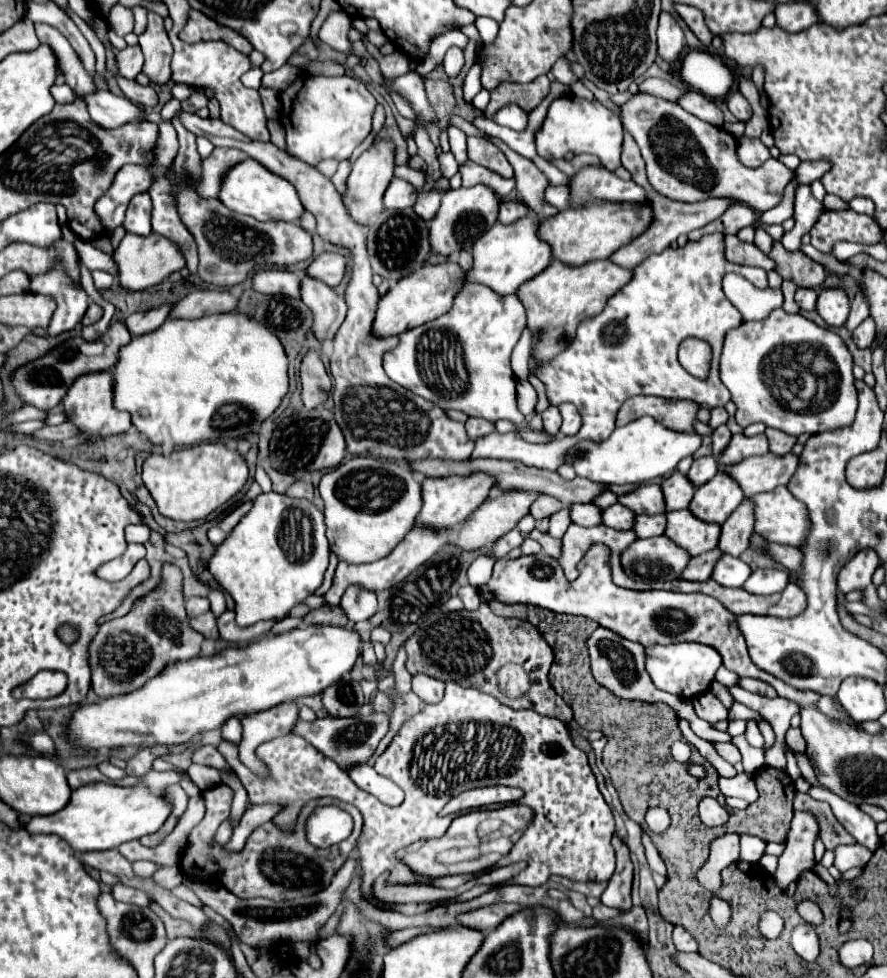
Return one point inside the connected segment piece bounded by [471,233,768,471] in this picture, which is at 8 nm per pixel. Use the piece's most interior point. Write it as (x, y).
(631, 348)

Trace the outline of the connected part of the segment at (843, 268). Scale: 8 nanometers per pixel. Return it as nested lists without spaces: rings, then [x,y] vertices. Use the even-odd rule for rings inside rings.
[[[801,243],[800,249],[808,255],[812,260],[824,266],[826,271],[837,273],[840,275],[847,274],[851,270],[851,266],[838,261],[834,256],[824,254],[814,248],[811,244]]]

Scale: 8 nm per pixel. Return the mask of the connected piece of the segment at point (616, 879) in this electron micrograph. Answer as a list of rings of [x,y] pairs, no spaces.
[[[614,833],[612,845],[616,849],[616,871],[612,879],[608,881],[606,891],[602,893],[600,901],[606,907],[614,909],[632,909],[632,899],[630,899],[630,889],[632,889],[632,861],[630,861],[630,851],[628,845]]]

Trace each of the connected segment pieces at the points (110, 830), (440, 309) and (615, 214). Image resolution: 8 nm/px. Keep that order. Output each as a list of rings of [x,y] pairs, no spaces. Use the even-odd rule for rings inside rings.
[[[90,783],[72,791],[64,809],[54,815],[34,815],[26,829],[30,833],[54,833],[62,837],[74,851],[104,851],[116,849],[126,841],[156,833],[172,807],[162,793],[152,793],[142,785],[120,787],[112,783]]]
[[[446,261],[442,265],[424,265],[422,269],[414,271],[410,277],[404,277],[398,283],[394,283],[388,289],[388,293],[382,295],[378,301],[378,309],[372,325],[374,337],[400,335],[410,327],[418,327],[422,323],[428,323],[444,315],[452,307],[452,301],[464,283],[462,275],[464,271],[460,269],[458,263]]]
[[[624,203],[624,205],[592,205],[580,209],[564,209],[550,221],[542,221],[538,237],[548,241],[552,259],[558,259],[570,267],[580,267],[594,259],[608,259],[618,247],[636,239],[652,223],[650,205]]]

